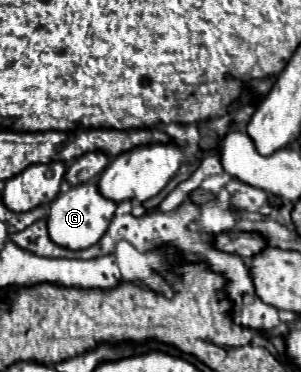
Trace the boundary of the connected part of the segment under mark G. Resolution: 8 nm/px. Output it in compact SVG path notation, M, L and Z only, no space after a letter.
M87 182L87 184L73 186L51 202L49 216L47 216L49 236L57 246L63 246L69 250L83 250L87 246L93 246L105 234L105 230L115 214L115 208L117 208L117 204L113 200L103 198L95 184Z

